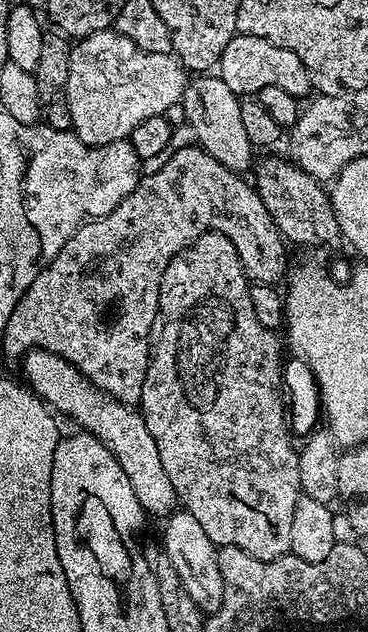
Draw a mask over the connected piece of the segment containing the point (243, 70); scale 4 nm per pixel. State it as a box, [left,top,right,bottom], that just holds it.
[218,32,312,100]

